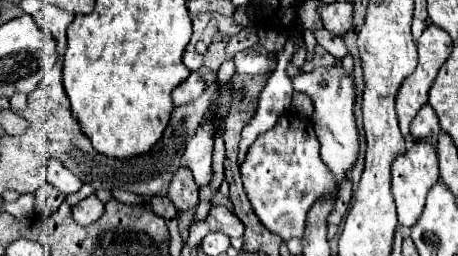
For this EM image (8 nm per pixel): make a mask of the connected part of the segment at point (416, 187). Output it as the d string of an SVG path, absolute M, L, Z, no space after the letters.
M416 140L408 146L404 154L398 154L392 164L392 196L398 208L398 222L402 226L414 226L424 210L424 200L428 190L438 182L438 156L432 144L426 140Z

